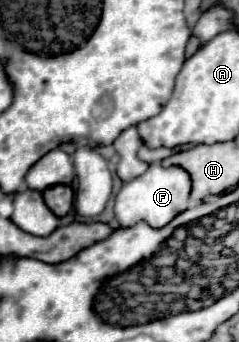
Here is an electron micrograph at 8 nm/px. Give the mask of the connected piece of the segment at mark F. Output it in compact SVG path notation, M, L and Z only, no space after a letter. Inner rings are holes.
M151 163L143 175L121 187L115 197L115 217L121 227L129 227L139 221L147 221L151 227L165 227L175 215L189 207L189 193L191 177L183 167L163 167L159 163Z

